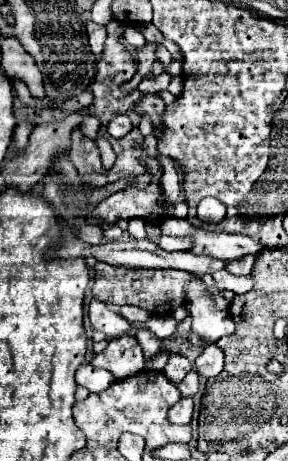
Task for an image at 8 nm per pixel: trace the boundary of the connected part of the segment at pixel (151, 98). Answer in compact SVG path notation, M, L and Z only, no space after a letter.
M158 92L142 94L142 98L134 104L134 112L136 112L140 118L148 118L148 120L154 124L154 136L156 136L156 140L160 140L162 130L164 130L162 112L166 112L166 104L164 104L164 100L158 96Z

